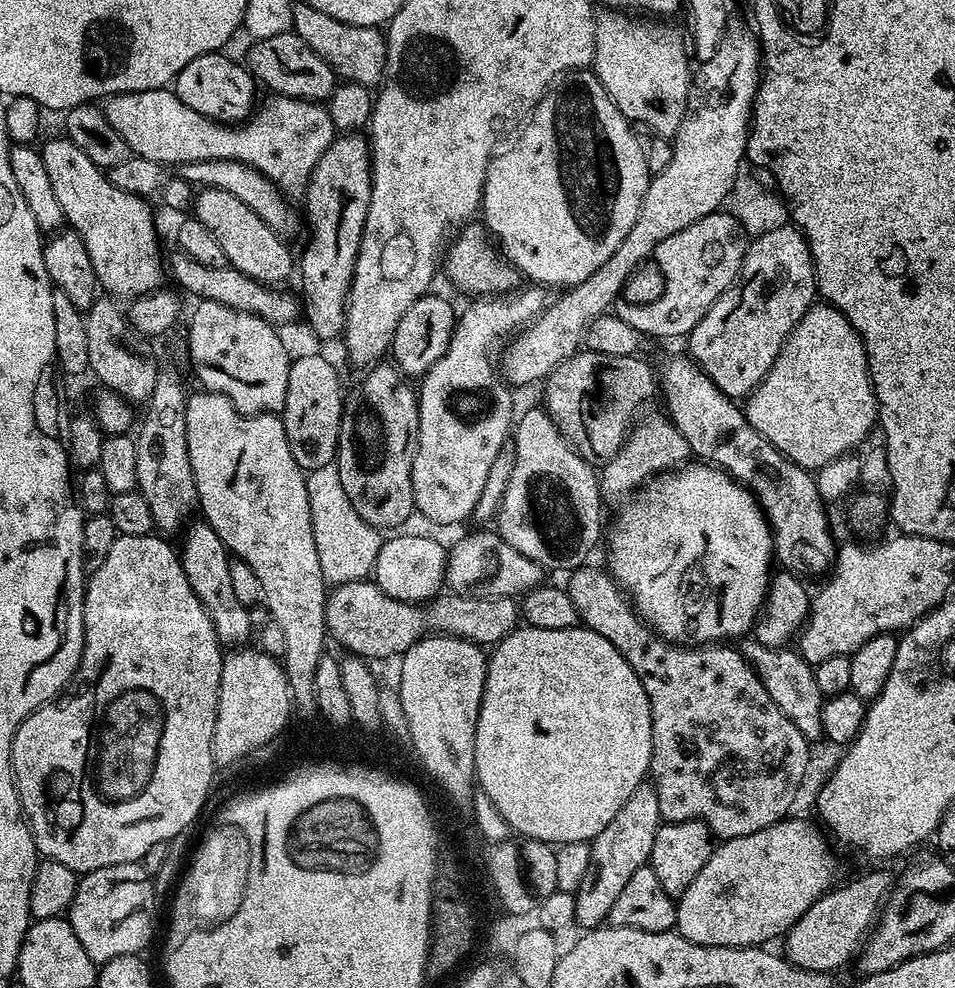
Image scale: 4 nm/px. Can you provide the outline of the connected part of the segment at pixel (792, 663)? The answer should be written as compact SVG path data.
M755 638L745 639L740 646L741 655L751 663L759 680L766 686L766 692L775 704L794 724L802 735L810 742L816 741L823 735L821 718L824 695L818 690L815 671L805 662L803 656L790 648L768 648Z

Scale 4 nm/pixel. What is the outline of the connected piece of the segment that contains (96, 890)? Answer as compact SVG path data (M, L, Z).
M113 862L93 867L79 877L74 902L66 919L72 925L78 942L86 946L86 954L98 966L119 956L133 957L143 953L156 928L158 893L153 877L143 863Z

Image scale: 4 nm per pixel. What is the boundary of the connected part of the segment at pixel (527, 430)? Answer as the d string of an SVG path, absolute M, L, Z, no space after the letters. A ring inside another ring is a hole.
M543 407L528 408L524 413L519 413L518 419L514 424L514 440L516 436L516 444L514 443L514 451L516 453L516 461L512 463L512 477L506 490L504 498L500 504L500 510L494 518L494 528L496 532L504 529L504 518L506 514L512 514L512 504L522 506L520 512L526 512L528 506L528 482L530 478L540 478L540 476L548 476L558 484L564 484L566 492L578 502L578 510L580 510L580 520L584 524L584 530L590 532L592 528L592 540L599 545L602 540L602 522L600 521L600 510L602 511L602 503L600 496L600 477L597 469L592 469L574 449L571 448L569 437L561 432L555 421L552 420L551 414Z

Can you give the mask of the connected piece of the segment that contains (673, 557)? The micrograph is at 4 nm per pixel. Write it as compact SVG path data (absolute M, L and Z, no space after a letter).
M696 462L693 465L693 468L681 467L671 474L661 475L658 479L654 480L658 481L650 488L646 489L647 487L645 487L639 495L629 499L615 513L617 514L616 521L613 522L612 529L609 532L607 529L606 532L606 544L608 540L607 571L610 573L612 579L615 580L616 585L619 586L621 592L631 600L632 607L640 613L640 619L661 640L667 640L673 646L712 646L717 642L732 642L735 636L740 636L739 638L747 637L755 629L756 621L762 615L764 602L768 598L770 577L774 572L772 528L768 525L768 520L764 516L764 512L761 510L756 497L740 481L733 480L724 469L717 468L707 462Z

